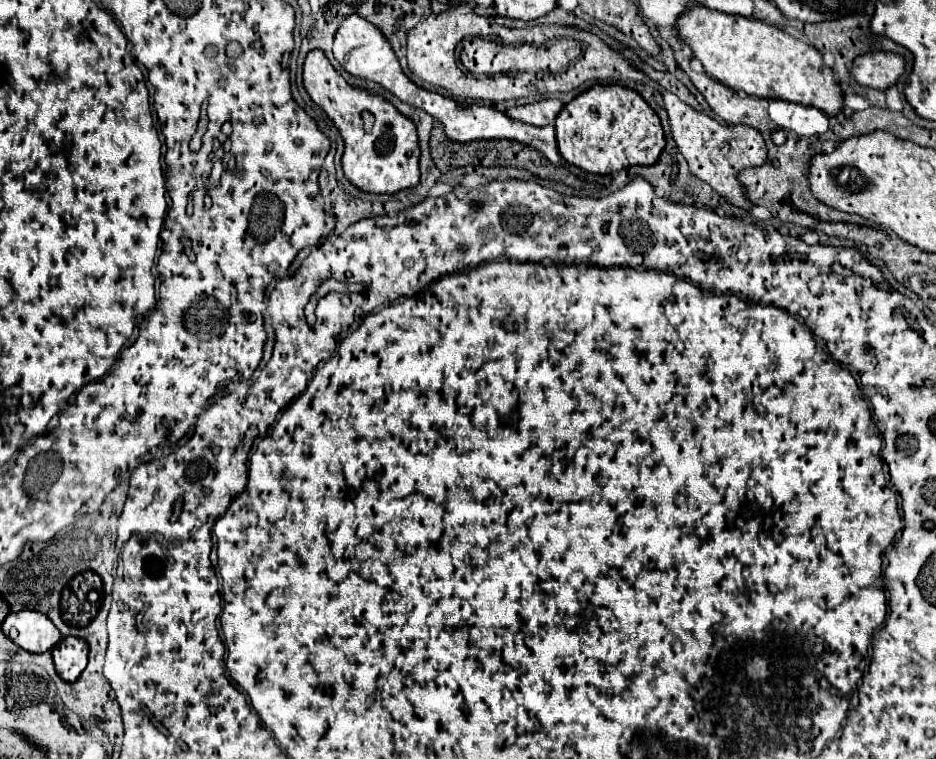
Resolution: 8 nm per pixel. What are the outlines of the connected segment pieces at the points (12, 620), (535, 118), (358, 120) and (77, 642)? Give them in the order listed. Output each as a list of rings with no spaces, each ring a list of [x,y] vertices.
[[[35,610],[11,612],[3,620],[1,630],[9,640],[27,652],[47,652],[61,640],[61,632],[55,624],[45,614]]]
[[[539,100],[533,104],[525,104],[525,106],[515,106],[509,108],[507,114],[513,120],[521,120],[525,124],[533,124],[533,126],[547,126],[551,122],[555,122],[557,114],[563,110],[563,102],[561,100]]]
[[[311,50],[303,64],[303,84],[311,100],[321,106],[341,130],[345,154],[341,158],[345,176],[361,190],[393,194],[419,184],[419,140],[411,118],[403,116],[391,102],[375,92],[351,86],[321,50]]]
[[[75,636],[63,638],[51,650],[57,674],[67,682],[75,682],[87,666],[87,652],[89,652],[89,646],[83,638],[75,638]]]

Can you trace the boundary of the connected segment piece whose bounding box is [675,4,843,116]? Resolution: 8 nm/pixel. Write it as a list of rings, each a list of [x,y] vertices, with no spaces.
[[[701,4],[689,6],[689,10],[677,20],[675,28],[683,44],[691,48],[693,56],[715,80],[733,86],[747,96],[815,106],[829,116],[843,112],[843,90],[833,76],[833,70],[825,66],[823,56],[811,44],[761,20],[745,20],[743,16],[713,12]]]

